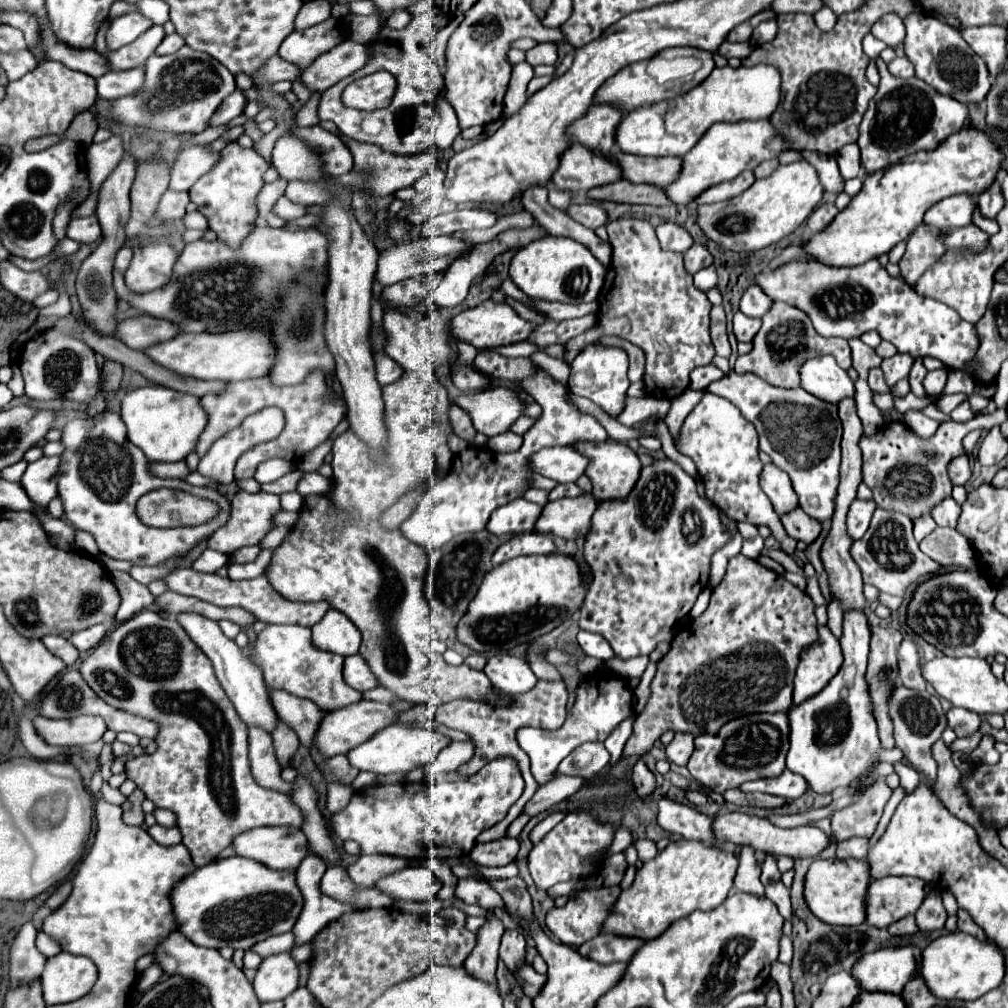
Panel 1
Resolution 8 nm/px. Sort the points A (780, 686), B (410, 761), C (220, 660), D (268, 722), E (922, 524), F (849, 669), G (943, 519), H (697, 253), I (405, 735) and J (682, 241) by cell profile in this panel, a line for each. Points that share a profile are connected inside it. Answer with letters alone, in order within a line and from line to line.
A
B I
C D
E
F
G
H
J

